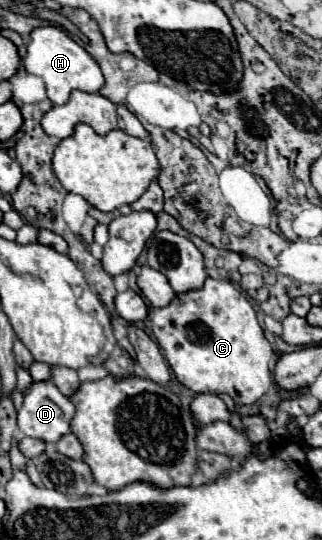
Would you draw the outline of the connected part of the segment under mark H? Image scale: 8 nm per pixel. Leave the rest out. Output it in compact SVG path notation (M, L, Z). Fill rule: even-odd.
M44 26L44 28L32 30L30 38L32 42L28 44L26 58L22 60L24 68L28 74L36 74L44 80L48 98L54 104L64 104L72 90L94 94L104 86L104 76L98 62L82 46L78 46L64 30L56 26Z

